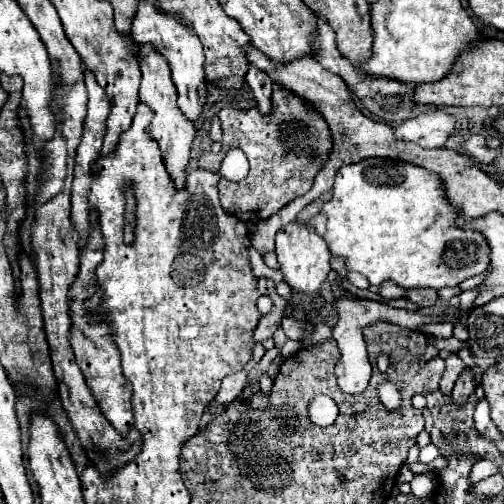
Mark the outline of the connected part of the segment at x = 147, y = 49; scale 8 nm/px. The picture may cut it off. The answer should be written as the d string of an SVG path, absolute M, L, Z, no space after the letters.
M148 43L140 45L140 53L138 53L138 63L142 67L142 83L140 83L140 101L146 103L152 111L154 111L154 119L148 127L148 133L158 141L160 145L160 151L162 151L162 157L164 157L164 163L168 167L168 173L172 175L174 183L178 189L184 187L184 173L186 173L186 165L190 161L190 145L192 145L192 139L196 135L196 129L194 129L194 123L184 117L184 113L180 111L178 103L176 103L176 87L172 83L172 77L170 77L170 67L168 67L168 61L156 53L156 49Z

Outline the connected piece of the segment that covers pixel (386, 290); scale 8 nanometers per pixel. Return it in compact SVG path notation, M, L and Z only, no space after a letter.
M386 281L384 285L380 285L380 295L386 299L398 299L398 297L404 297L404 293L406 293L406 289L394 285L392 281Z

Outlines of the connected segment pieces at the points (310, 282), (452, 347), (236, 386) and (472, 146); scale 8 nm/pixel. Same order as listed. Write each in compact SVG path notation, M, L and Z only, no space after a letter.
M294 221L286 227L282 227L276 235L276 255L280 263L280 271L284 275L284 281L292 287L292 291L298 291L302 299L316 299L320 295L320 289L332 271L330 267L330 251L322 237L318 237L310 227Z
M432 337L432 343L436 345L436 349L446 349L450 353L458 353L462 347L469 348L467 342L458 341L454 337L448 337L448 339L436 339L436 337Z
M238 371L226 376L221 383L220 390L210 406L226 405L240 396L246 386L247 372Z
M470 135L466 141L464 141L464 151L478 159L480 163L492 163L494 157L498 155L498 149L488 149L486 145L486 139L482 135Z

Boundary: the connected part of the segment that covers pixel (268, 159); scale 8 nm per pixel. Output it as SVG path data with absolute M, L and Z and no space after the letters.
M274 85L272 89L272 111L262 115L258 107L248 111L240 109L222 109L220 113L222 123L222 151L214 155L212 151L202 151L198 155L198 167L218 173L220 163L228 149L242 149L250 161L250 173L240 183L228 181L220 177L220 205L242 219L244 223L256 225L274 213L278 213L286 203L310 191L314 177L326 165L332 153L332 137L326 119L302 97L296 93Z

